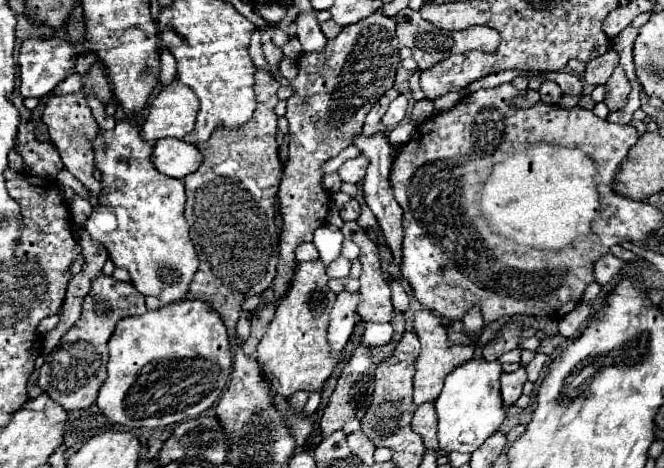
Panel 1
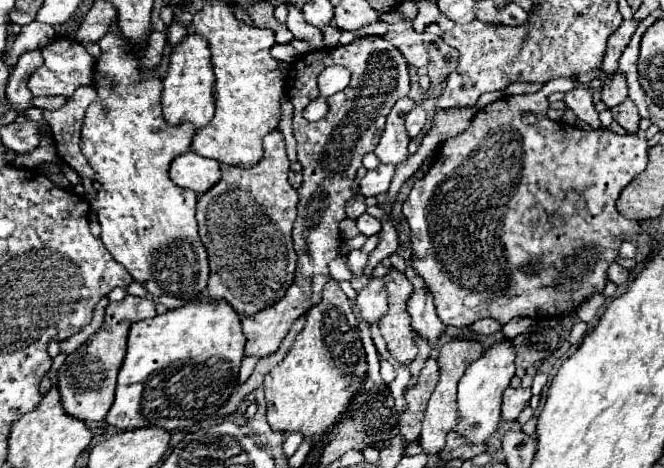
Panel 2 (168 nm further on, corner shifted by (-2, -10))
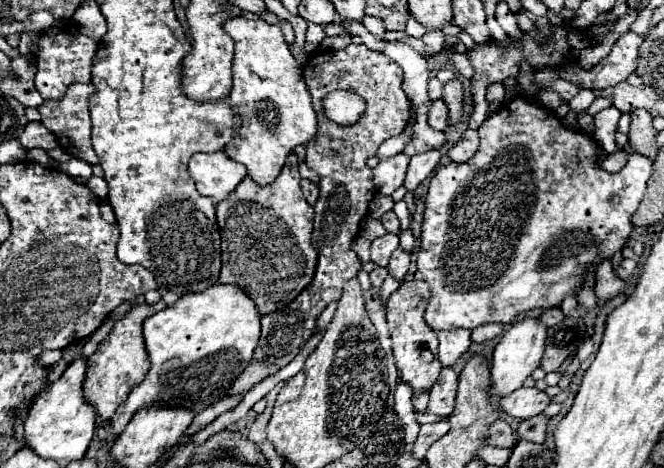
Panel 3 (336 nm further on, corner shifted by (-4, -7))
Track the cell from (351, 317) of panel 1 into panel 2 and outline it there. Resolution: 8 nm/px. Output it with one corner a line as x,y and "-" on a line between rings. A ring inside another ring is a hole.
372,278
366,288
362,288
354,300
354,306
360,312
360,318
366,320
370,326
374,326
382,314
388,310
386,294
384,294
384,280
382,278

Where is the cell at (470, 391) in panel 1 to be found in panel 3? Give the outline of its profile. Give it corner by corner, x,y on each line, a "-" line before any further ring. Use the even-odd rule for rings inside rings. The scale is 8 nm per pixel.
540,313
526,315
512,323
504,335
500,337
496,349
494,349
494,359
490,367
490,395
496,395
496,399
520,389
524,381
532,375
534,369
540,367
540,361
544,357
544,349
548,343
548,327
540,321

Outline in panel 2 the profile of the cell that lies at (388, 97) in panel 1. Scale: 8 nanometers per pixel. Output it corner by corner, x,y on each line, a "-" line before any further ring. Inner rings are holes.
402,98
396,102
396,106
392,106
388,118
386,118
386,128
384,134
380,136
380,142
374,150
374,154
378,156
378,160
382,164
402,164
408,160
408,142
410,136
404,130
404,120
402,116
406,112
410,112
414,108
414,100
412,98

